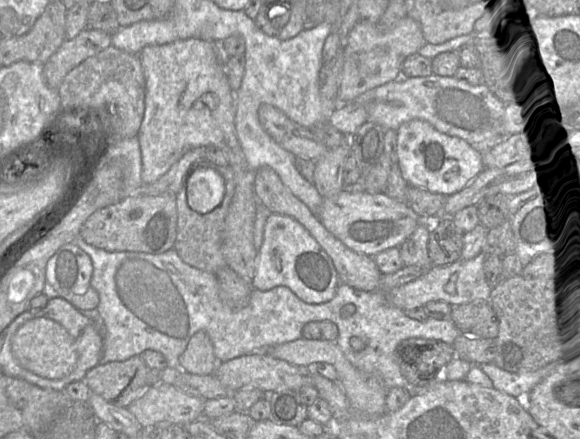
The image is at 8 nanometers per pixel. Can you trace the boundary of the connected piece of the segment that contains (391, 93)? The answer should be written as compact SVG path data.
M433 68L428 76L408 77L401 71L395 80L366 91L352 102L363 104L367 111L367 121L380 125L384 130L397 130L405 122L420 119L441 132L466 140L481 153L512 135L503 129L503 100L485 83L473 85L455 74L438 75L433 73Z

